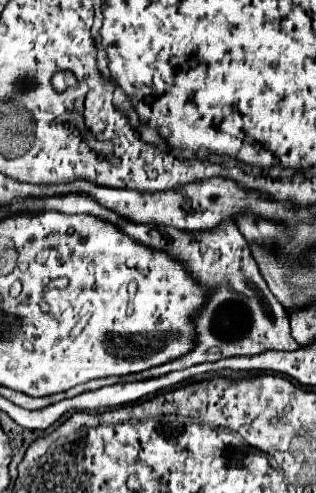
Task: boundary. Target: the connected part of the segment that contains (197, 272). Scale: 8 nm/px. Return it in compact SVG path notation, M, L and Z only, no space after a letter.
M61 194L61 196L43 196L43 198L19 198L17 204L23 204L25 210L37 212L37 210L59 210L65 214L91 214L101 220L107 220L115 226L119 226L125 234L129 234L135 242L141 242L143 246L167 250L173 258L179 258L191 274L199 282L207 282L215 288L217 294L211 296L211 300L205 304L203 314L199 316L197 324L197 346L191 354L173 360L169 364L149 368L139 374L127 374L123 378L105 378L107 386L117 382L139 382L149 378L159 378L175 370L183 370L195 364L203 362L215 362L221 358L231 356L255 356L267 350L283 350L293 352L299 350L299 344L291 336L289 328L289 316L285 308L277 302L277 298L267 288L263 276L259 274L259 268L255 260L251 258L249 244L243 238L243 234L237 230L235 222L227 220L211 230L199 230L199 232L187 232L187 230L175 230L171 226L157 226L157 224L141 224L141 222L129 222L127 218L119 216L117 212L101 206L95 198L89 194Z

